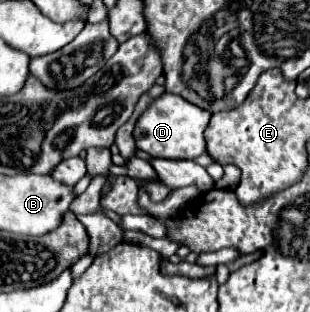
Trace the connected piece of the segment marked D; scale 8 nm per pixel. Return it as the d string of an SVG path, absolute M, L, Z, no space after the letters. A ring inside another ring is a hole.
M164 93L156 97L148 109L138 117L134 127L134 141L136 147L152 157L164 157L164 159L194 159L202 153L206 153L204 143L204 129L210 121L210 113L188 103L186 99Z

